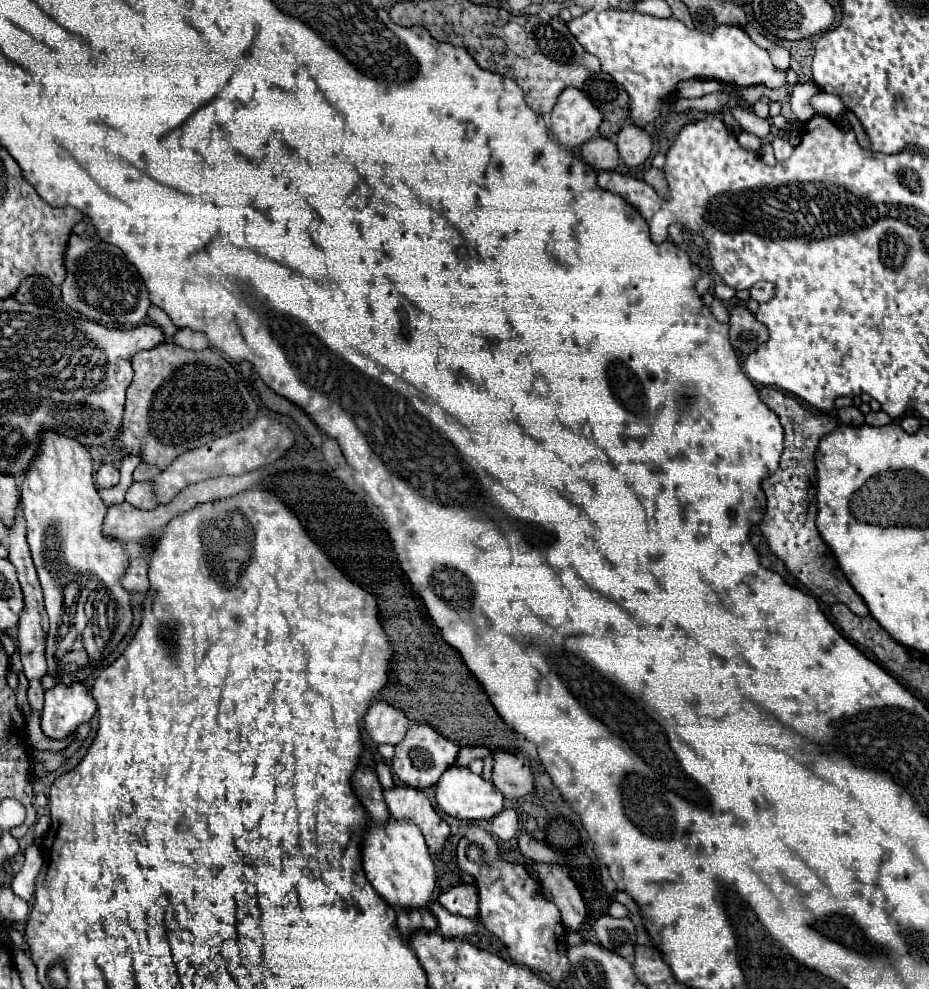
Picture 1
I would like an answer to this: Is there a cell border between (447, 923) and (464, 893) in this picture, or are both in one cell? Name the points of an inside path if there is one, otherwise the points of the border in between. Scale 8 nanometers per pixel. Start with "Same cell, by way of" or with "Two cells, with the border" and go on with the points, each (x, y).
Two cells, with the border (438, 902), (454, 915), (477, 920)

